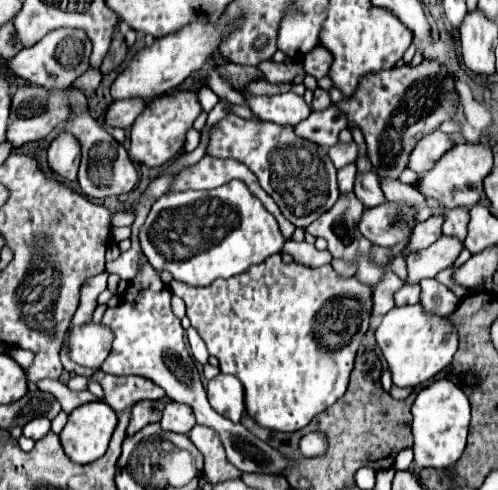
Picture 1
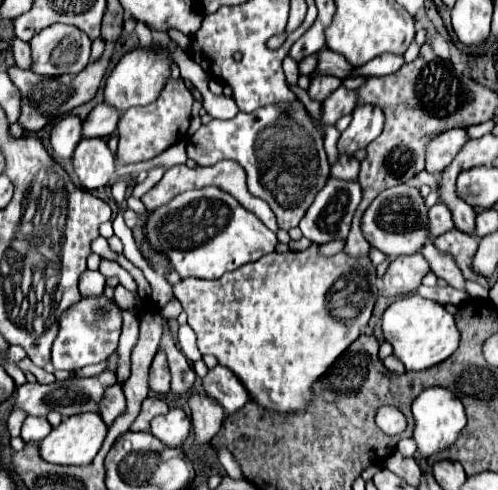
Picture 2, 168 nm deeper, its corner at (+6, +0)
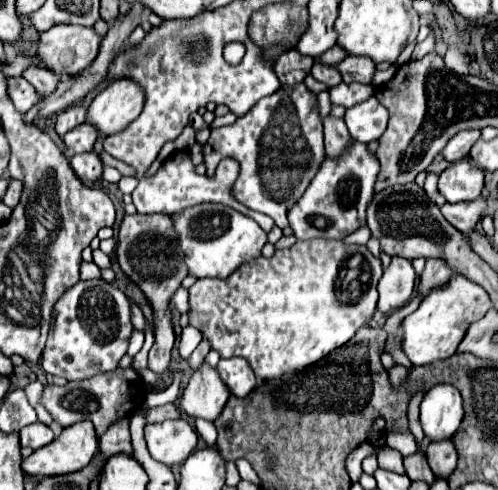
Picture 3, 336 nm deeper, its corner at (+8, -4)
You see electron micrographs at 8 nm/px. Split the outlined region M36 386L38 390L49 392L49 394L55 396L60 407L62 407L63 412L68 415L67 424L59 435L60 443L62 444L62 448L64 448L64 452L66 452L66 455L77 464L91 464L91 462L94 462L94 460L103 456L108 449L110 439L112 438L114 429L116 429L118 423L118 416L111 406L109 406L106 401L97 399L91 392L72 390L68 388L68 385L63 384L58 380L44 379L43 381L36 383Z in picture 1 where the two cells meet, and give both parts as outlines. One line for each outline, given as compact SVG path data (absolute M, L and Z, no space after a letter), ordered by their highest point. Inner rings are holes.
M44 379L36 383L38 390L49 392L56 397L63 412L67 415L72 413L72 410L78 408L82 404L97 400L96 396L88 391L75 391L68 388L68 385L63 384L58 380Z
M97 399L78 406L68 415L68 421L59 435L66 455L77 464L91 464L106 453L114 429L118 423L116 412L106 401Z

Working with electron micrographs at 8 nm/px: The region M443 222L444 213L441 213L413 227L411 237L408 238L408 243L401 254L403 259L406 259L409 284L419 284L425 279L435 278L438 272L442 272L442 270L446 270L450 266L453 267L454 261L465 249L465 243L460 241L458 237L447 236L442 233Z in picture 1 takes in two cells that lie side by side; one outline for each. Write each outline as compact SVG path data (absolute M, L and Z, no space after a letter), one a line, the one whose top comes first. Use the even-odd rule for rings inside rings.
M441 213L440 215L428 218L426 222L416 224L401 254L403 259L410 255L410 253L424 250L424 248L428 248L428 246L436 242L442 234L443 222L444 213Z
M442 233L440 238L428 248L410 253L405 259L409 284L419 284L425 279L436 277L438 272L453 267L465 243L458 237L447 236Z

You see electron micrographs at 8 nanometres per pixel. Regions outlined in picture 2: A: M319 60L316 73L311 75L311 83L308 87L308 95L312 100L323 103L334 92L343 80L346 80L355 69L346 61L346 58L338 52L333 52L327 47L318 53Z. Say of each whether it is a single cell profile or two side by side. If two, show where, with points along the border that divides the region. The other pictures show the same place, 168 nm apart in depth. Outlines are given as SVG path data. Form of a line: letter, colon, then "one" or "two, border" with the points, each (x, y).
A: two, border (316, 72), (328, 73), (342, 80)

